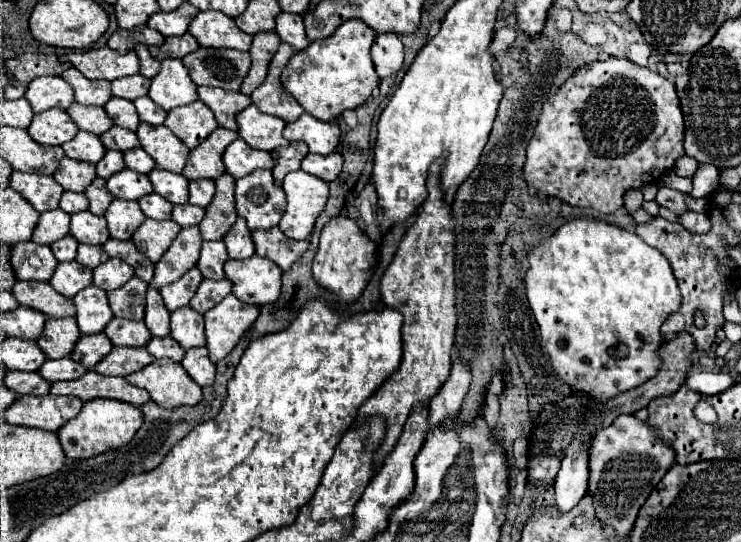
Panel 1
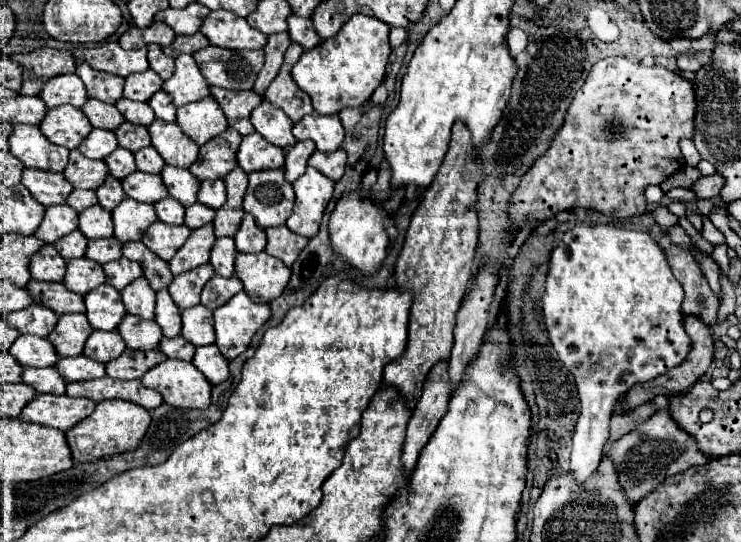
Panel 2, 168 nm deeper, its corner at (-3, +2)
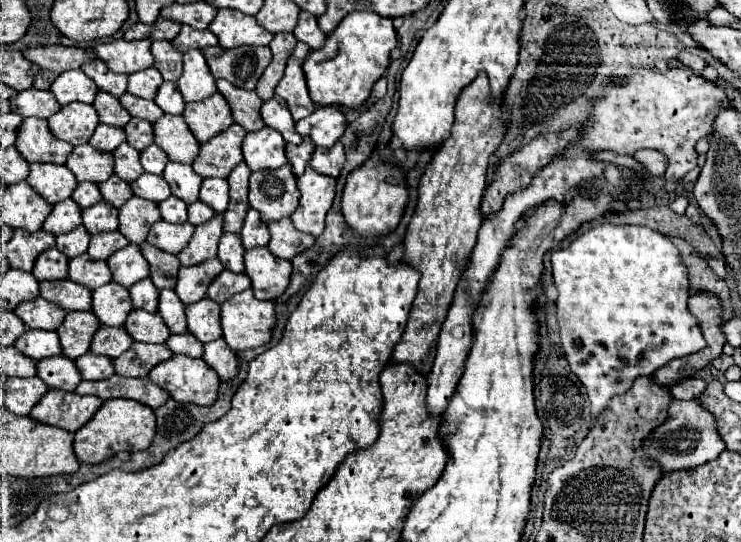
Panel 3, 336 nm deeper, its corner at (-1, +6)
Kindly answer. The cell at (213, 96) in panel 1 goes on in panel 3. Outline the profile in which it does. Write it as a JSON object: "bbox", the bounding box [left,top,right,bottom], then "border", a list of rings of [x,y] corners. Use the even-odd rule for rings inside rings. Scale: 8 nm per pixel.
{"bbox":[217,79,265,131],"border":[[[225,79],[217,81],[217,91],[227,99],[235,123],[239,123],[245,131],[259,131],[265,127],[265,123],[259,115],[263,101],[257,97],[255,91],[235,87]]]}

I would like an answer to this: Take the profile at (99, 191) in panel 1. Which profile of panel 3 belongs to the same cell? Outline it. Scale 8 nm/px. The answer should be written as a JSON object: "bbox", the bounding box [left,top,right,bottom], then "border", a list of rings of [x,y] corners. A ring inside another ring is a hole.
{"bbox":[99,173,133,209],"border":[[[113,173],[107,181],[103,181],[103,183],[99,185],[99,191],[101,191],[101,195],[103,195],[103,201],[111,203],[111,205],[117,207],[117,209],[133,195],[131,185],[129,185],[127,181],[119,179],[115,173]]]}

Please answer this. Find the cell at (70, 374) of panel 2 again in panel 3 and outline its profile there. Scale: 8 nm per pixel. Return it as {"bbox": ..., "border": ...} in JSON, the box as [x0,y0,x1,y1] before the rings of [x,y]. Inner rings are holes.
{"bbox":[75,353,115,381],"border":[[[85,353],[81,355],[79,359],[75,359],[75,365],[81,373],[83,379],[91,379],[91,381],[97,381],[97,379],[107,379],[111,377],[115,371],[113,371],[113,361],[105,355],[95,355],[95,353]]]}

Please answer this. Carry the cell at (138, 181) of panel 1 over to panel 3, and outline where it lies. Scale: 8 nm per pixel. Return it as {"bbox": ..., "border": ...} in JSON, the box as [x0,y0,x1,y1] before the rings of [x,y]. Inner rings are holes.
{"bbox":[131,173,171,203],"border":[[[143,173],[141,177],[137,177],[131,183],[131,189],[137,197],[149,199],[153,203],[161,203],[171,195],[167,181],[161,175],[153,175],[153,173]]]}

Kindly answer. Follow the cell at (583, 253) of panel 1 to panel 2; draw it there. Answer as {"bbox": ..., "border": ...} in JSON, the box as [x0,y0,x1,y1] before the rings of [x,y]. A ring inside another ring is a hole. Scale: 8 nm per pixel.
{"bbox":[543,225,693,481],"border":[[[577,225],[567,231],[561,243],[553,249],[543,295],[543,313],[549,339],[559,353],[559,359],[573,373],[581,399],[581,417],[573,433],[569,469],[577,481],[585,481],[603,457],[603,445],[609,439],[609,421],[615,401],[633,385],[651,381],[681,365],[691,351],[693,341],[683,329],[681,301],[681,283],[673,277],[663,249],[645,231],[615,225]]]}

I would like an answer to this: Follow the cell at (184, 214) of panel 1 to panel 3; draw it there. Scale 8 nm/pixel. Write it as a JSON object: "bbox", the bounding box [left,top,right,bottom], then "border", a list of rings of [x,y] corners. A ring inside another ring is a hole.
{"bbox":[189,201,213,225],"border":[[[195,201],[189,205],[189,223],[191,225],[201,225],[205,221],[209,221],[213,217],[213,209],[209,209],[205,203],[201,201]]]}

